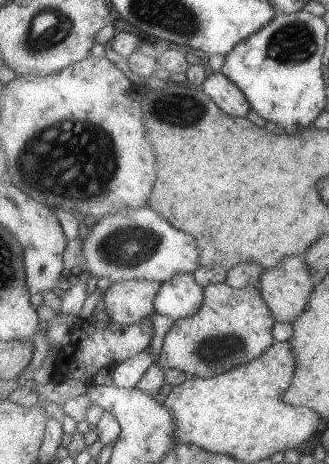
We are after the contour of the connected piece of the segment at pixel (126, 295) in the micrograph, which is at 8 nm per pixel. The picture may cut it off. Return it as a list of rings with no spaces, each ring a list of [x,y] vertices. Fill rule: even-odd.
[[[123,280],[112,283],[103,296],[111,322],[124,326],[144,325],[145,318],[156,312],[155,300],[163,284],[157,280]]]

